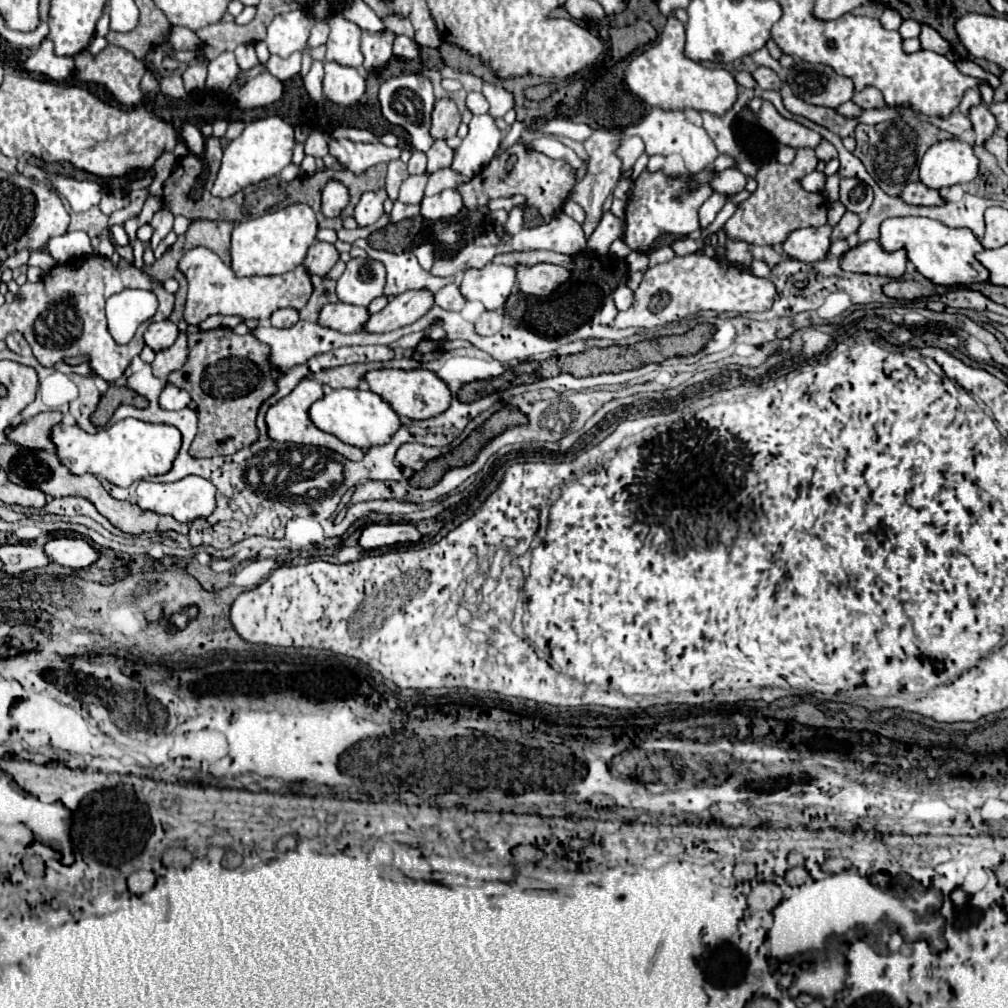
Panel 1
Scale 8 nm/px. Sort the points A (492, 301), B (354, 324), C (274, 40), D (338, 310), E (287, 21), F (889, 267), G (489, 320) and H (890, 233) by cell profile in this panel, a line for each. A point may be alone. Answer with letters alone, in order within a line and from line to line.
A
B D
C E
F
G
H

